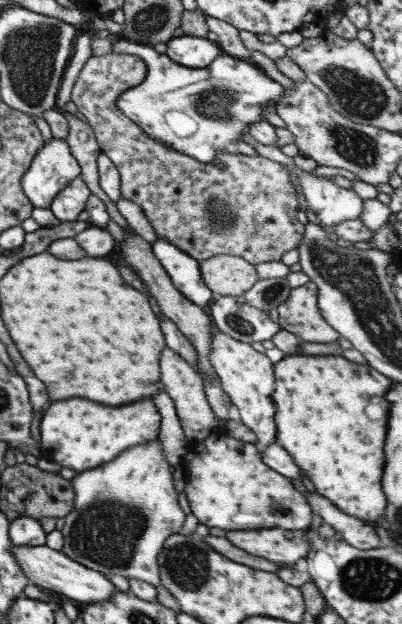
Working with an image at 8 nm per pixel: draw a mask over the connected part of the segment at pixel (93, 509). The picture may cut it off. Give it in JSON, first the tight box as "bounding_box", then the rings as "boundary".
{"bounding_box":[59,440,184,587],"boundary":[[[160,440],[136,445],[114,460],[75,474],[70,480],[73,490],[72,511],[64,517],[61,529],[63,545],[59,550],[68,558],[102,574],[116,574],[125,578],[143,580],[153,587],[159,584],[156,557],[164,539],[182,529],[184,513],[180,510],[177,493],[172,487],[172,468],[164,458]]]}

